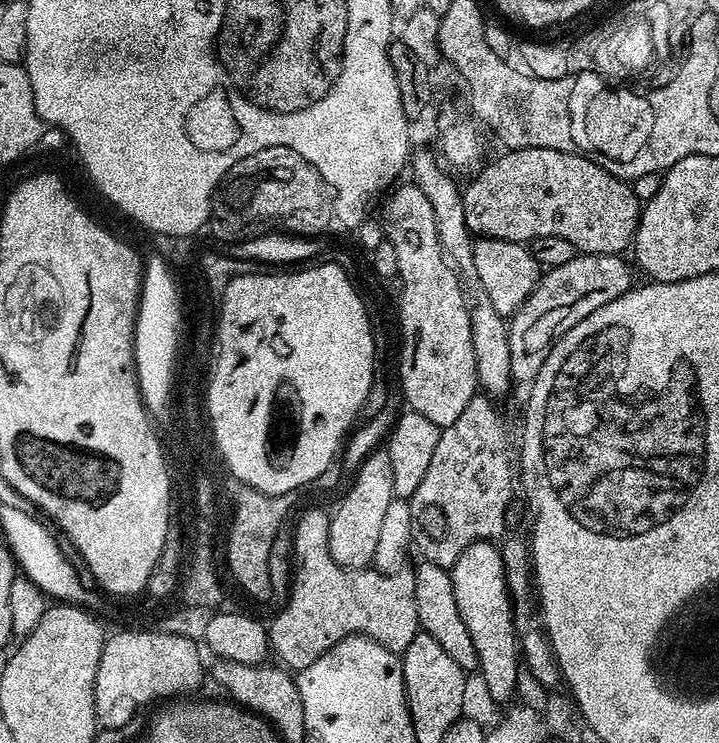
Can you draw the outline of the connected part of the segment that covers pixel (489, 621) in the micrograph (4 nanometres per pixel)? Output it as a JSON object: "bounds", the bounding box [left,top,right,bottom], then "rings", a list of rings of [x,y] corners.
{"bounds":[450,540,522,704],"rings":[[[479,540],[462,550],[450,571],[454,602],[458,602],[458,614],[462,614],[466,630],[470,630],[470,642],[474,642],[478,654],[478,673],[484,679],[484,688],[494,703],[504,704],[516,696],[522,657],[512,617],[512,597],[508,590],[503,551],[491,540]]]}

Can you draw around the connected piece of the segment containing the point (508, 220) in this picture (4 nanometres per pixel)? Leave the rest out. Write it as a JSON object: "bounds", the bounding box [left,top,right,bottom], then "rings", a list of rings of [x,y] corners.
{"bounds":[462,148,642,256],"rings":[[[514,148],[501,153],[493,164],[485,163],[475,173],[477,176],[468,185],[463,185],[462,210],[466,214],[466,226],[472,231],[473,237],[527,245],[543,236],[557,236],[566,238],[566,242],[576,247],[577,253],[589,256],[618,256],[633,247],[642,202],[634,194],[629,181],[610,174],[589,156],[582,156],[578,152]]]}

